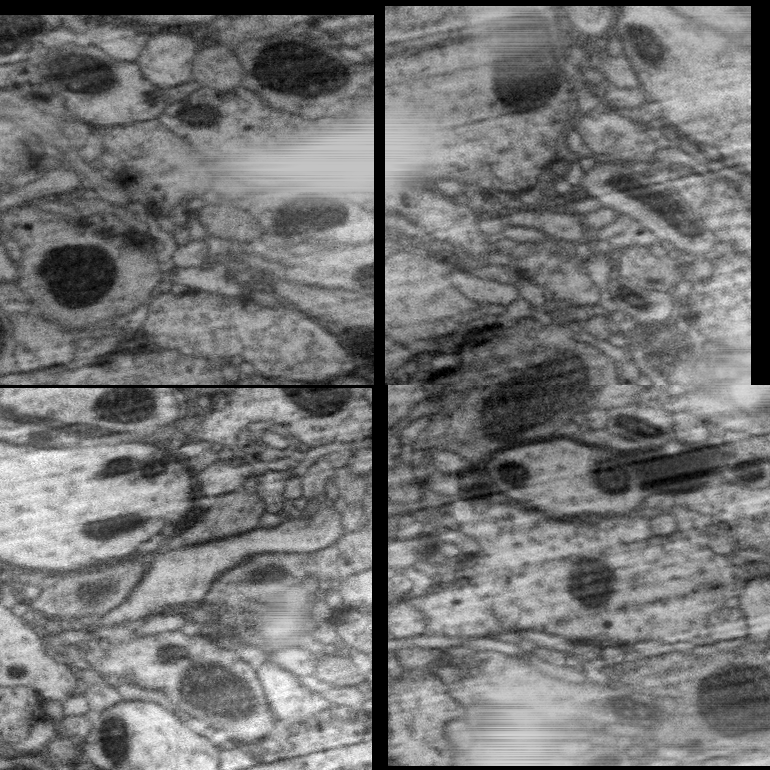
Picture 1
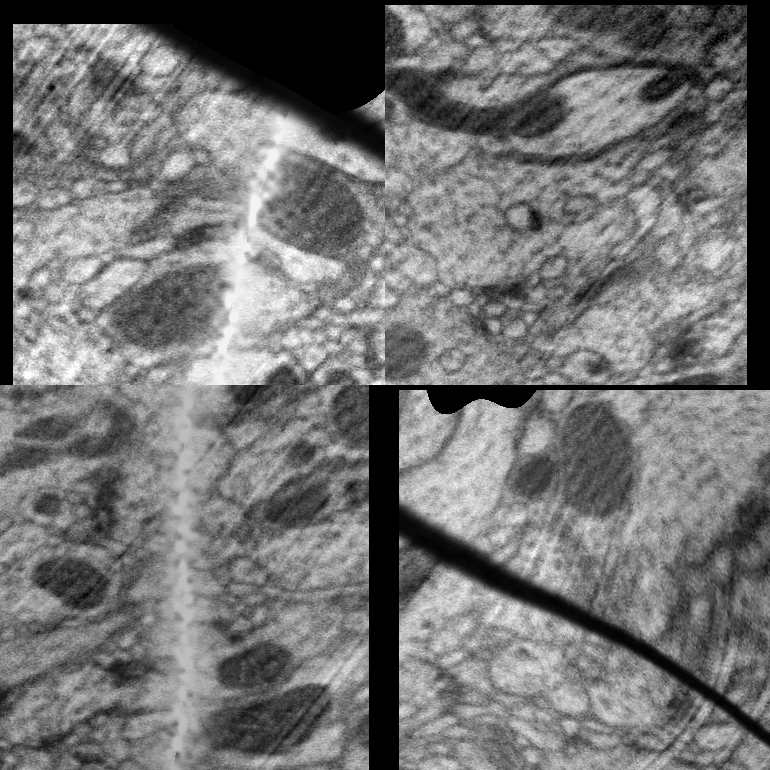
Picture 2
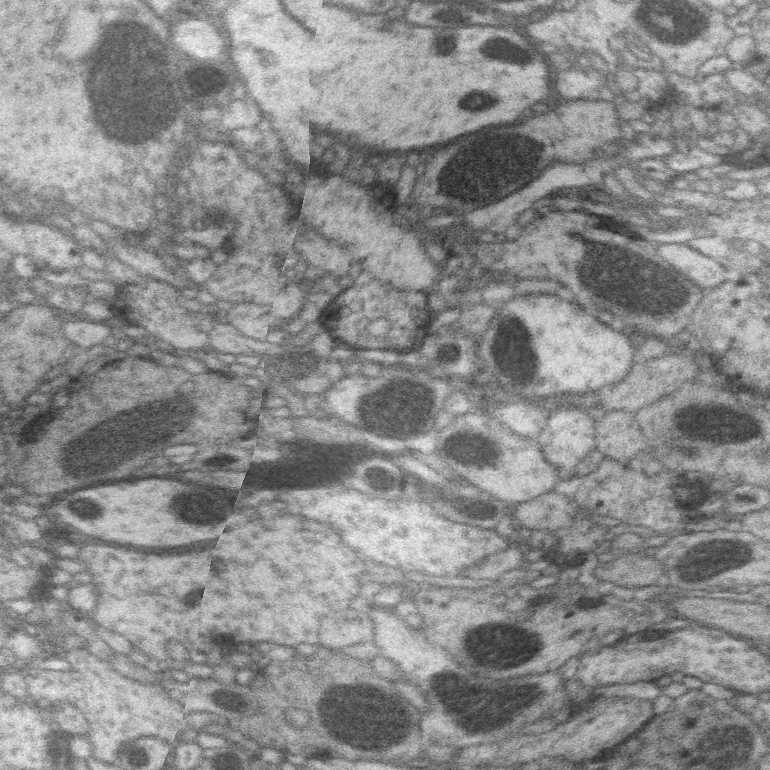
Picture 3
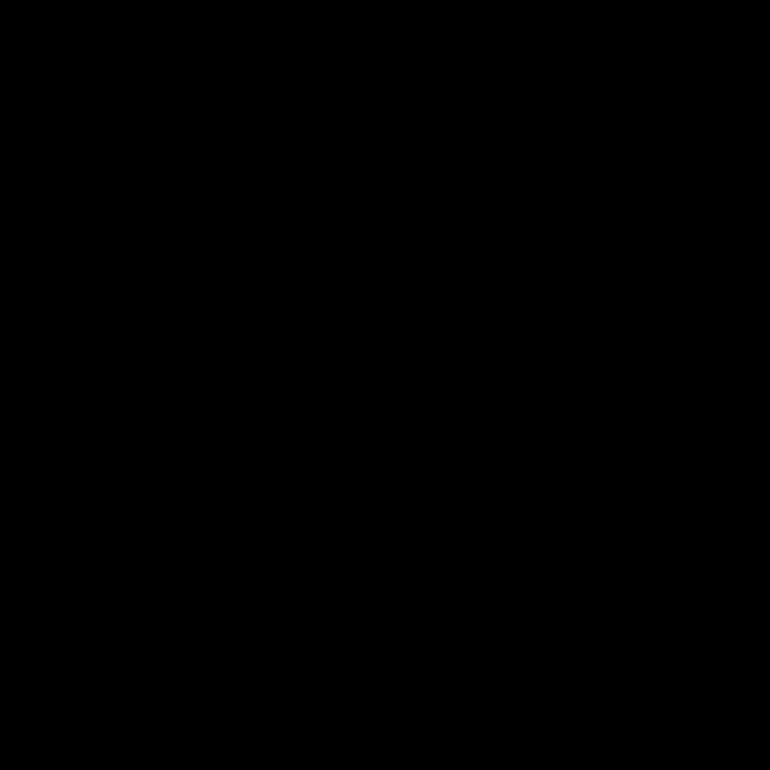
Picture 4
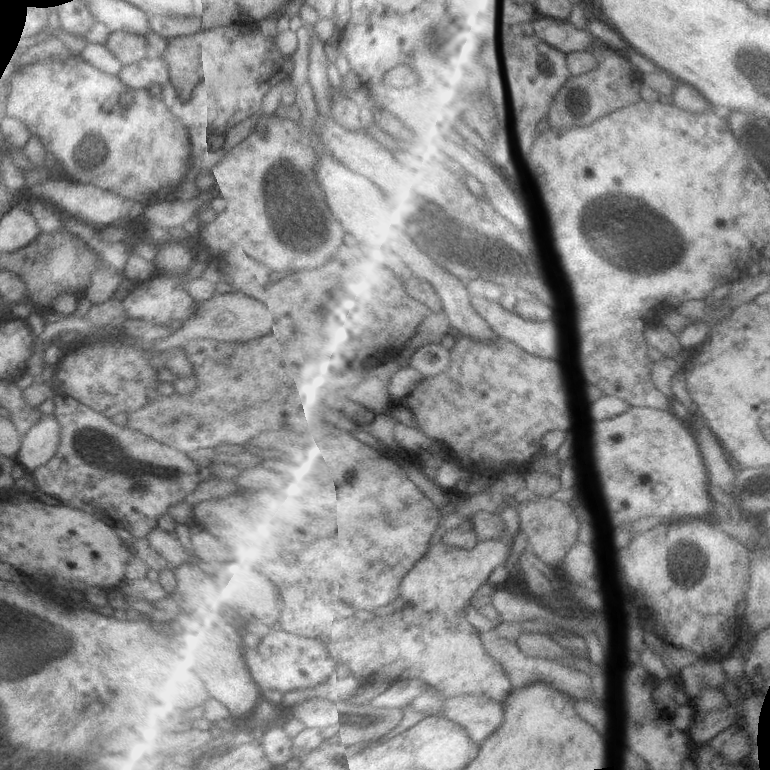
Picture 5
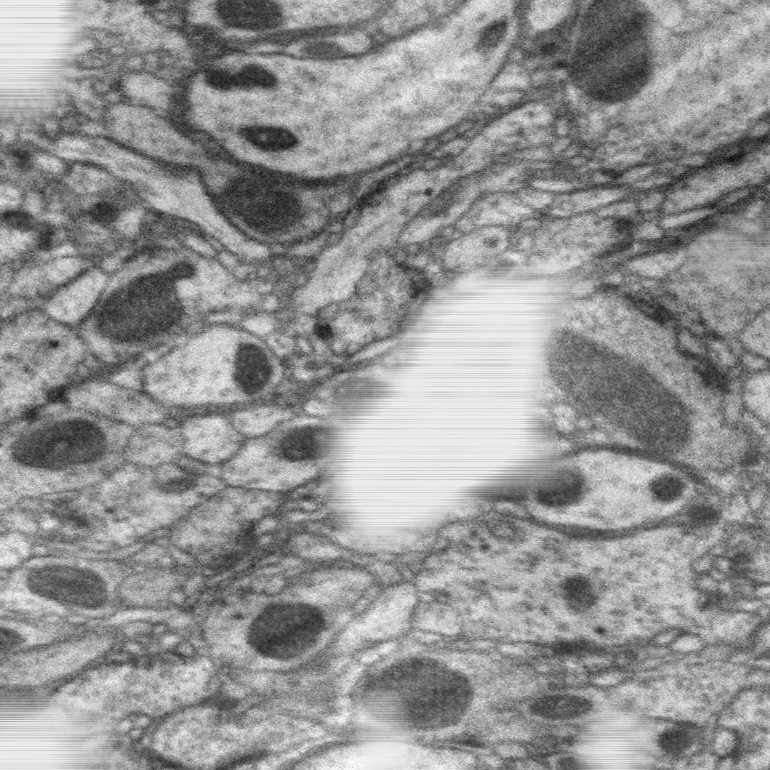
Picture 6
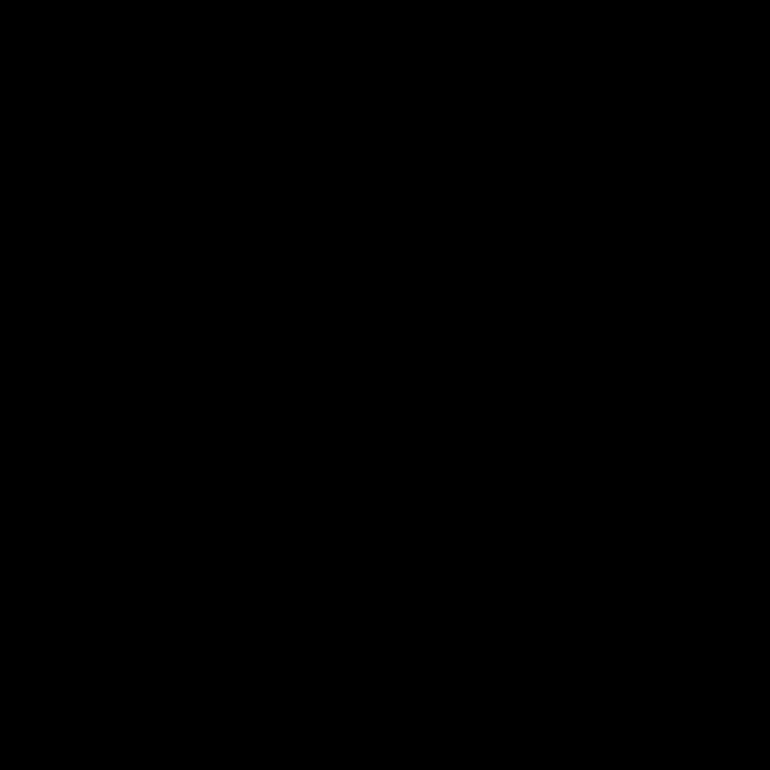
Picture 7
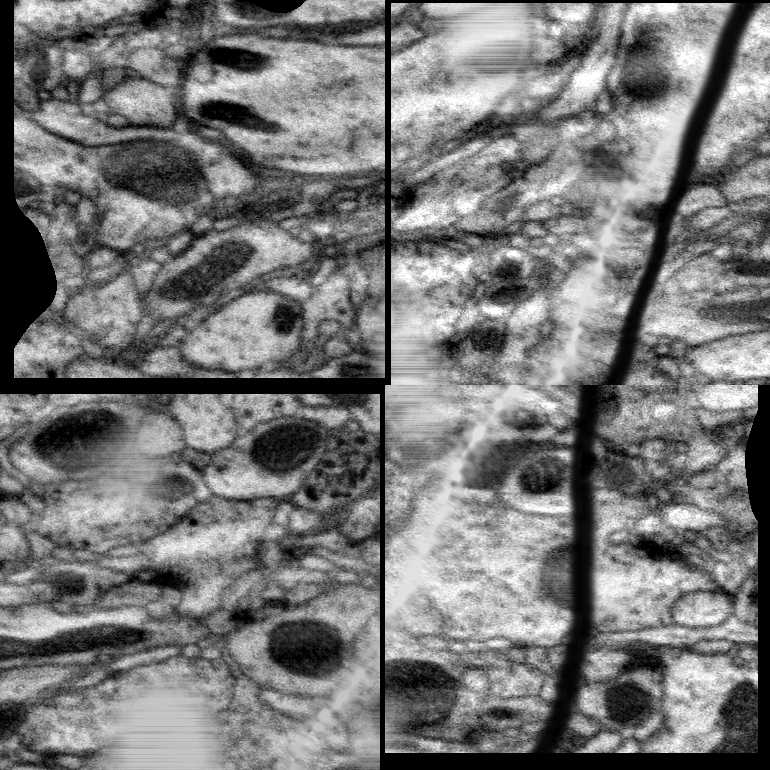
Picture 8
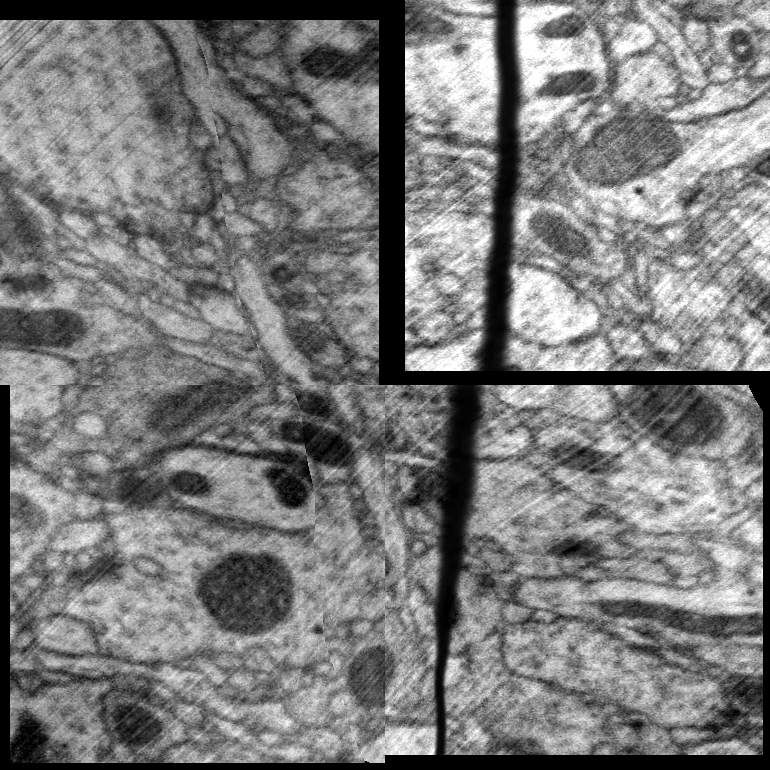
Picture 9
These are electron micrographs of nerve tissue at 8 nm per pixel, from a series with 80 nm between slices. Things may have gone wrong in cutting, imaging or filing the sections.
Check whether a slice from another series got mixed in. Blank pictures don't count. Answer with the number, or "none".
5

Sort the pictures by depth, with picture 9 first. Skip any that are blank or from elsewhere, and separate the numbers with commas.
9, 8, 1, 6, 3, 2

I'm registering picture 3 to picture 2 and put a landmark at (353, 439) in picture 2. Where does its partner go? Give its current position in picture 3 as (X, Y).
(406, 433)

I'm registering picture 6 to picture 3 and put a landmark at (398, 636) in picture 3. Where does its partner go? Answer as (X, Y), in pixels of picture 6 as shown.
(383, 618)

